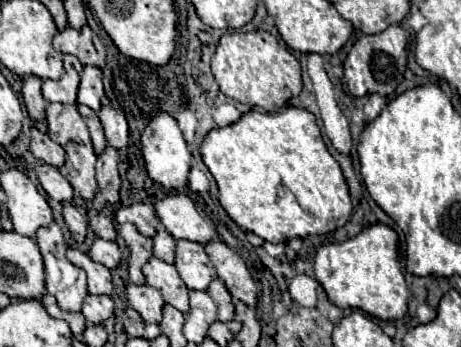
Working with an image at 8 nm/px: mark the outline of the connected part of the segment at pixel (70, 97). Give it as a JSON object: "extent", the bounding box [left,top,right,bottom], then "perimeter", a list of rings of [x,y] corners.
{"extent":[43,54,81,104],"perimeter":[[[65,54],[63,56],[65,72],[59,80],[43,80],[43,98],[47,102],[61,102],[61,104],[77,104],[77,90],[79,90],[79,74],[81,62],[77,56]]]}

